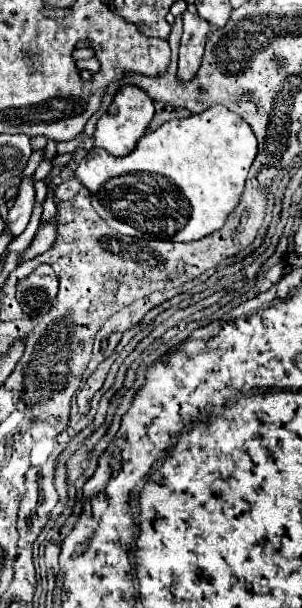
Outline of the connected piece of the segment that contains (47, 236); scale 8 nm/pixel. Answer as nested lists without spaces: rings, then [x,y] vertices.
[[[53,218],[53,220],[47,222],[45,226],[39,226],[39,230],[37,230],[33,242],[31,242],[31,246],[23,252],[21,262],[23,262],[23,260],[31,260],[31,258],[35,258],[37,254],[49,250],[51,244],[55,242],[55,238],[57,238],[57,230],[55,230],[55,218]]]

